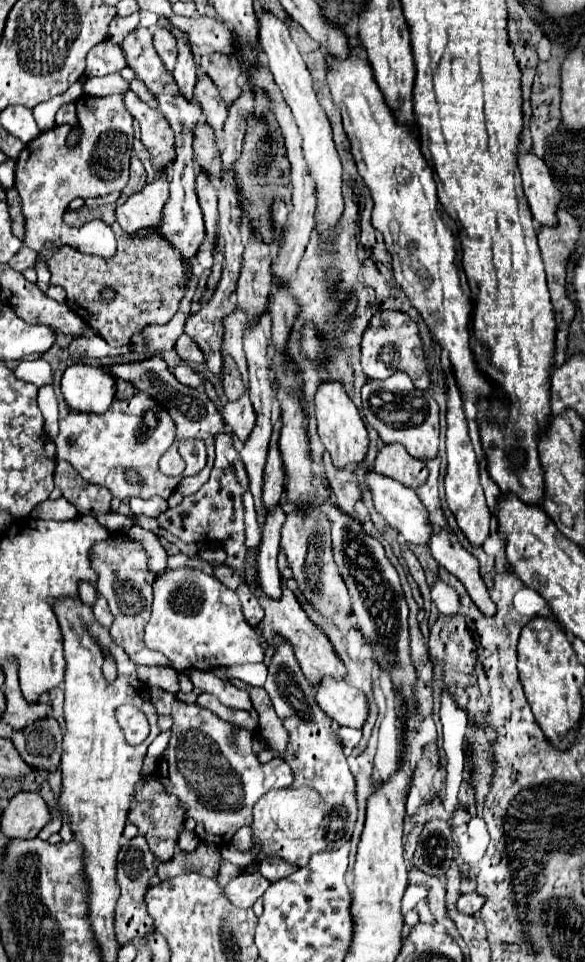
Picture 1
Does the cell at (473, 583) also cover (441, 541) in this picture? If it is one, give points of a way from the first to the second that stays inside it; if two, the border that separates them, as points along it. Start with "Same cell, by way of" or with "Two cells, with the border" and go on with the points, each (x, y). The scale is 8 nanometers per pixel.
Same cell, by way of (465, 562), (454, 554)

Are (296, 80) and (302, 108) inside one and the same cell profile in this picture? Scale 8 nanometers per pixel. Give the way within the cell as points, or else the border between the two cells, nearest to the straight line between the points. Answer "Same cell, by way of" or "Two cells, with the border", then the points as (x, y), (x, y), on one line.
Same cell, by way of (296, 93)

